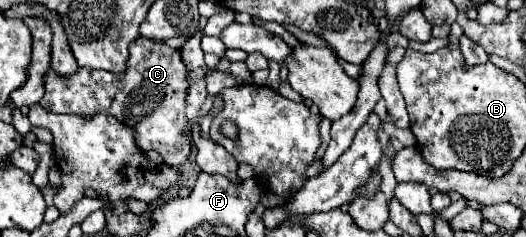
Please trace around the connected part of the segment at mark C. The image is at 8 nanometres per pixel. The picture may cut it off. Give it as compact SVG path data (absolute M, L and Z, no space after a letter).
M141 36L129 48L127 70L121 74L79 68L71 80L55 76L53 70L45 78L45 96L41 106L55 114L67 112L105 112L113 114L135 130L137 144L143 150L161 154L167 166L181 166L189 160L193 150L193 138L185 132L187 126L187 94L189 94L189 72L183 62L181 50L169 48L165 42L147 40Z

